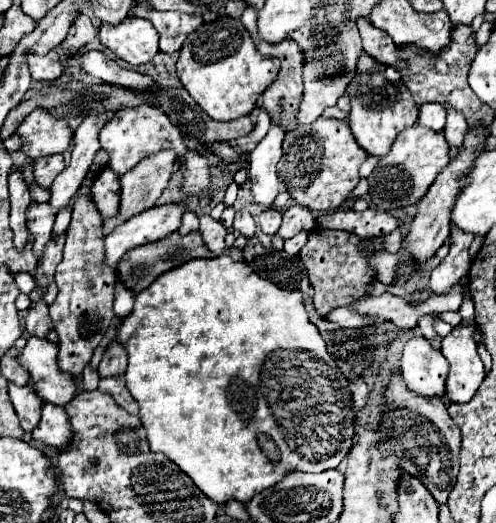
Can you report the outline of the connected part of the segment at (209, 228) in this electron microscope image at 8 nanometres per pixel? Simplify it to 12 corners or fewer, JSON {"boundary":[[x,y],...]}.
{"boundary":[[201,215],[199,233],[213,255],[243,261],[243,249],[225,245],[227,229]]}

